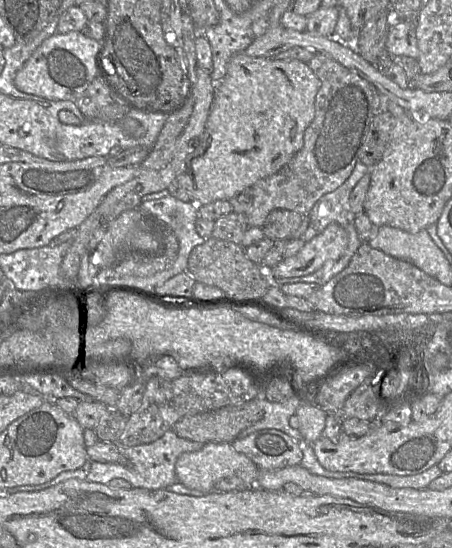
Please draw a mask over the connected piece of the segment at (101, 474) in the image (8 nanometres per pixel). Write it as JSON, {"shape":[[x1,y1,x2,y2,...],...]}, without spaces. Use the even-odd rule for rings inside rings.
{"shape":[[168,430,161,438,148,444,132,447,123,447,120,445,120,452,127,458,125,465,92,461,91,469,86,480,108,484,112,479,122,478,127,480,133,488,144,488,147,490,165,489,178,482,175,473,177,459,183,453,200,450,205,444,207,443,194,442,181,438,174,431]]}

